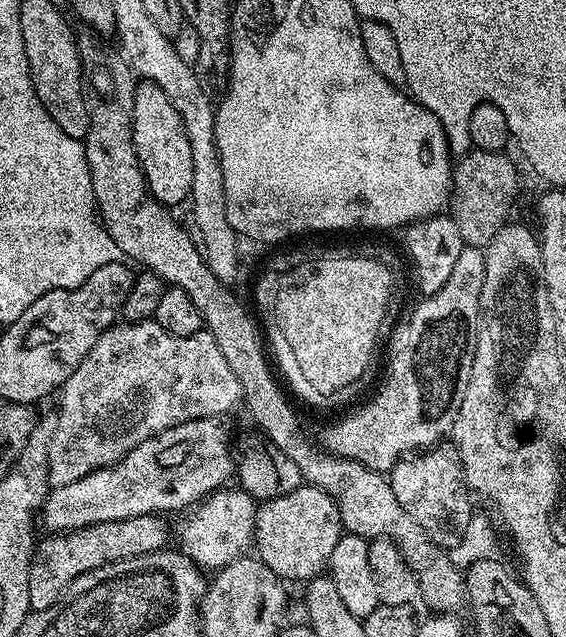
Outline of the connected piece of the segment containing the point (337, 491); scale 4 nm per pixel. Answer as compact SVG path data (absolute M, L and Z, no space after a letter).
M91 31L79 33L80 67L88 95L88 133L83 142L86 162L90 166L90 182L94 186L96 210L100 213L101 224L110 238L114 238L114 246L118 246L121 257L127 258L133 265L141 264L141 269L160 277L165 285L186 290L186 294L194 298L194 306L198 306L203 327L212 333L218 342L218 350L222 350L222 358L226 358L230 370L234 370L238 378L243 407L248 407L253 422L272 439L269 440L271 447L280 448L287 454L311 487L321 488L332 496L338 506L343 531L369 541L381 538L394 541L418 578L420 600L428 603L433 613L459 613L459 608L463 609L466 604L464 572L456 569L455 562L448 557L451 555L439 548L428 532L422 530L422 526L418 526L418 522L414 522L414 518L410 518L402 506L398 506L391 479L385 473L370 470L356 460L331 455L317 445L316 449L304 437L292 413L292 404L287 394L280 389L281 381L270 363L266 340L257 317L251 312L252 317L247 306L232 293L233 289L223 284L210 270L210 266L206 266L204 253L193 233L188 233L168 213L171 211L150 194L132 141L132 103L137 77L119 51L111 52L100 44L91 44L92 39L94 36Z

